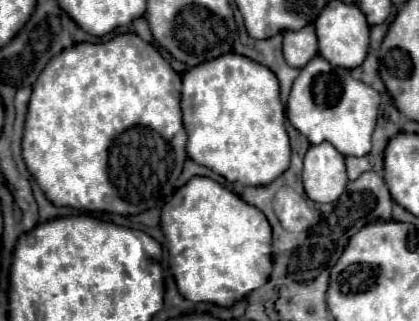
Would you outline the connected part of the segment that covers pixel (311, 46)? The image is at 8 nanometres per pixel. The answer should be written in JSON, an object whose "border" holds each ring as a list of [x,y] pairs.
{"border":[[[303,27],[303,31],[287,31],[283,35],[283,55],[287,65],[301,69],[317,55],[315,27]]]}

